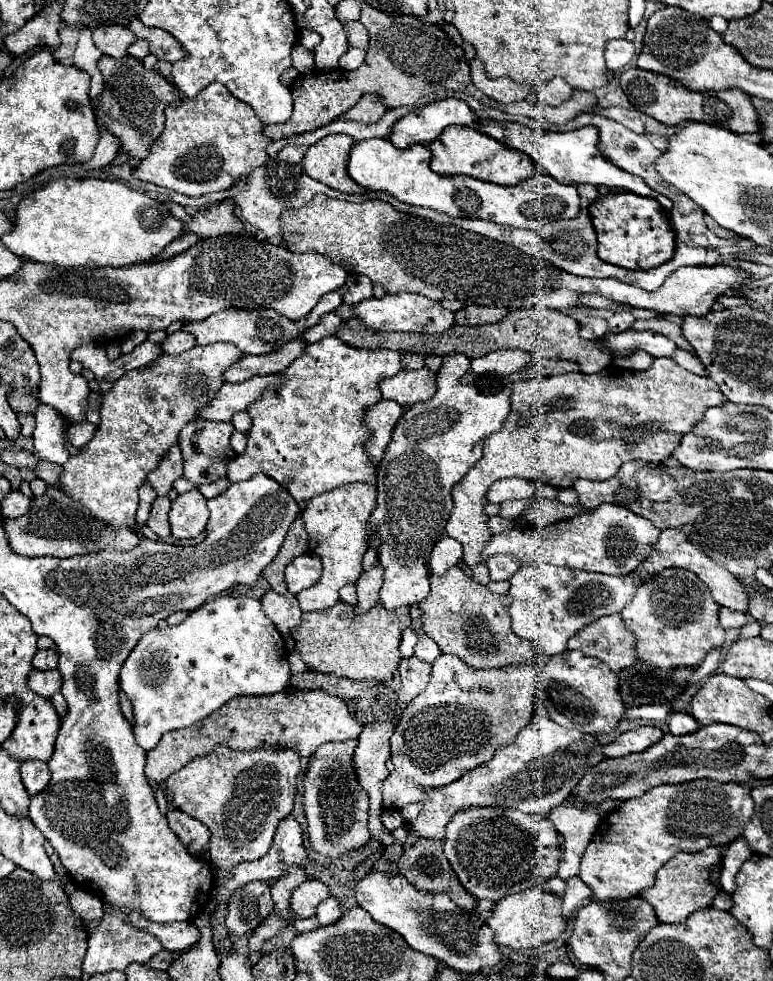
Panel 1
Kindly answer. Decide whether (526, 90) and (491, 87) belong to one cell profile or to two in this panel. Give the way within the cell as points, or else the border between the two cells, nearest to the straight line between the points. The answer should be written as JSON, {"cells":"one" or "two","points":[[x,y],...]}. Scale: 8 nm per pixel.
{"cells":"one","points":[[508,85]]}

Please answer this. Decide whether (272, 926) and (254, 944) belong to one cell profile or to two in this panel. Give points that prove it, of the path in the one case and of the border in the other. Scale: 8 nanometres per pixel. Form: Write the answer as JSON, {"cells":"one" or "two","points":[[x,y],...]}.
{"cells":"one","points":[[264,932]]}

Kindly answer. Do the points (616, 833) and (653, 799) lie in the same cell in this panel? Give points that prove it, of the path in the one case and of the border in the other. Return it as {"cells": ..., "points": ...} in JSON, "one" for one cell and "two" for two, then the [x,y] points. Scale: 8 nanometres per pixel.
{"cells":"one","points":[[617,829]]}

